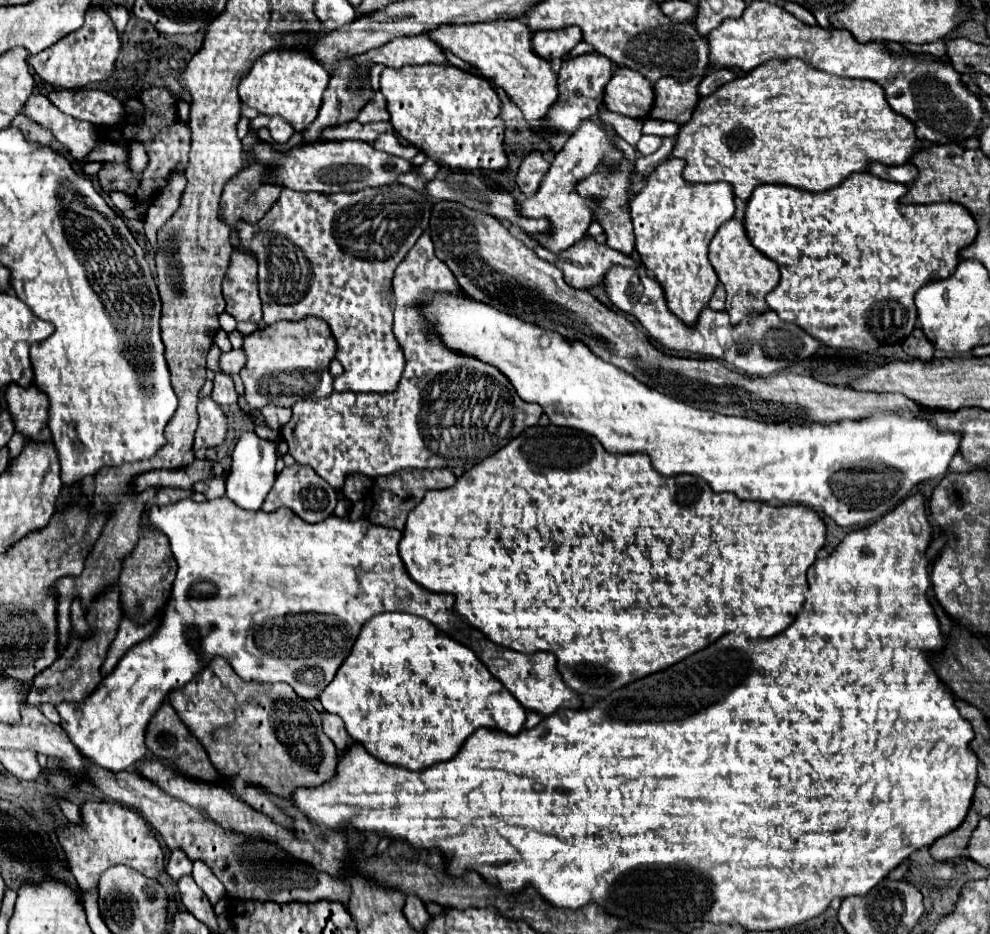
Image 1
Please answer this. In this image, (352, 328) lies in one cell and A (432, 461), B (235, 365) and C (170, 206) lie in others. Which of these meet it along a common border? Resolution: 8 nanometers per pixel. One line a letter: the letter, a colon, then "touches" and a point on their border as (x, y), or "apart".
A: touches (392, 331)
B: apart
C: apart

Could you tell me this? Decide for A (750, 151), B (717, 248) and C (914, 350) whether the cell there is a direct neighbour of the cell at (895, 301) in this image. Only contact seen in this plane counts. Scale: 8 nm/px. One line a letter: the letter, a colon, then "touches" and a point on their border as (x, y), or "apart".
A: touches (805, 189)
B: touches (763, 255)
C: touches (909, 334)

